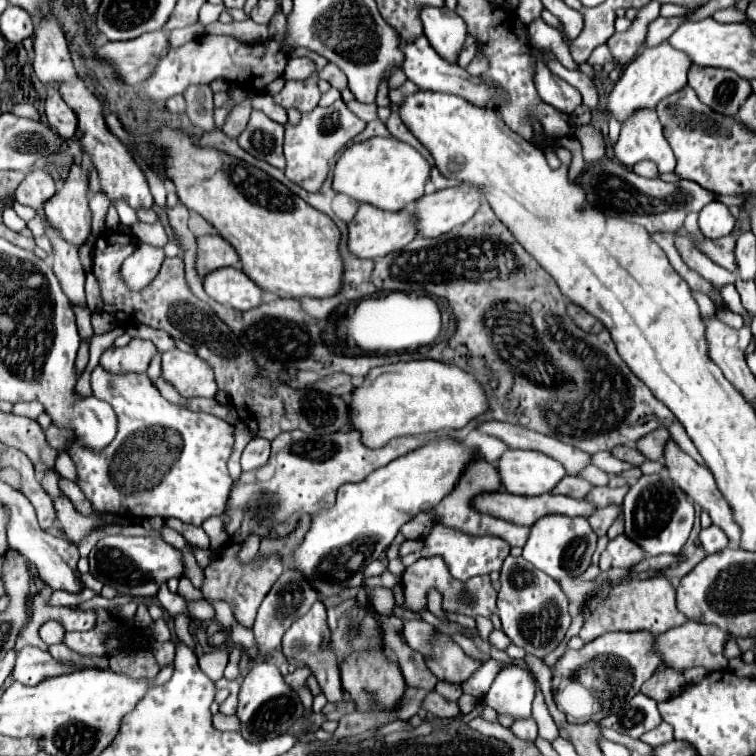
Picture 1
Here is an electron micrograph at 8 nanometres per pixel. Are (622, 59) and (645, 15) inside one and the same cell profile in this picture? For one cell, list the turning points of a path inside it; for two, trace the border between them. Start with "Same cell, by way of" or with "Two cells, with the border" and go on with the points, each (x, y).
Same cell, by way of (623, 58)

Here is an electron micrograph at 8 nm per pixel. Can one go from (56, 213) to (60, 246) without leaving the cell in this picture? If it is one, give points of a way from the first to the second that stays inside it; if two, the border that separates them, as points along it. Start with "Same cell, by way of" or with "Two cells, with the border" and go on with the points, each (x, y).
Two cells, with the border (43, 206), (48, 222), (54, 228), (57, 228), (69, 243), (78, 248)

